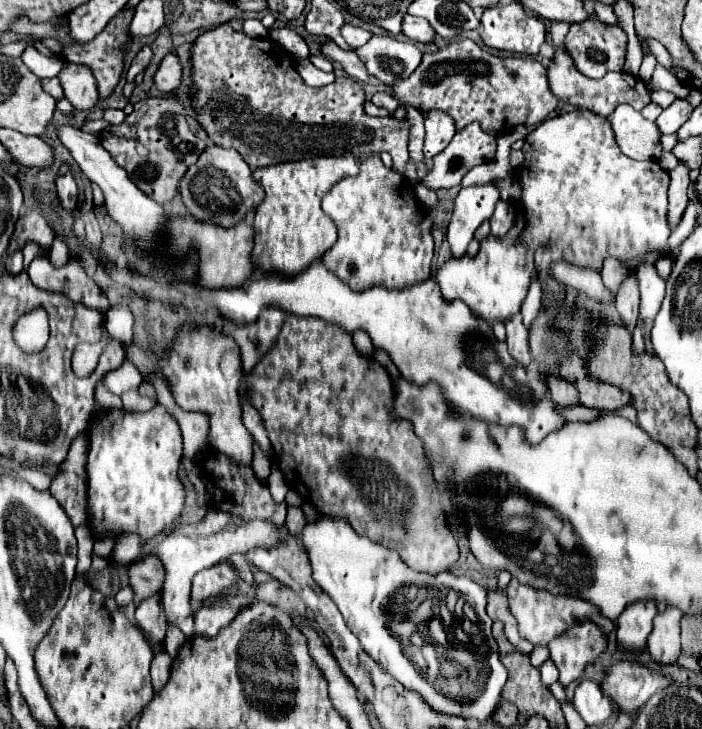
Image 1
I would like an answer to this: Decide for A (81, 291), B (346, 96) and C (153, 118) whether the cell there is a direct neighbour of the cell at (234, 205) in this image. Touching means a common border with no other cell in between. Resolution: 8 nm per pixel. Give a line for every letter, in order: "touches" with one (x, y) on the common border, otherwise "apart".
A: apart
B: touches (237, 152)
C: touches (189, 167)

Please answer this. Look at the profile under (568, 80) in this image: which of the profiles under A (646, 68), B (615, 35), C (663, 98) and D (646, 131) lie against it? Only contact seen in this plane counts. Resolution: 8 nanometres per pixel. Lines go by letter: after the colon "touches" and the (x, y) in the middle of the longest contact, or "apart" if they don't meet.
A: touches (642, 79)
B: touches (584, 74)
C: touches (650, 94)
D: touches (627, 104)

